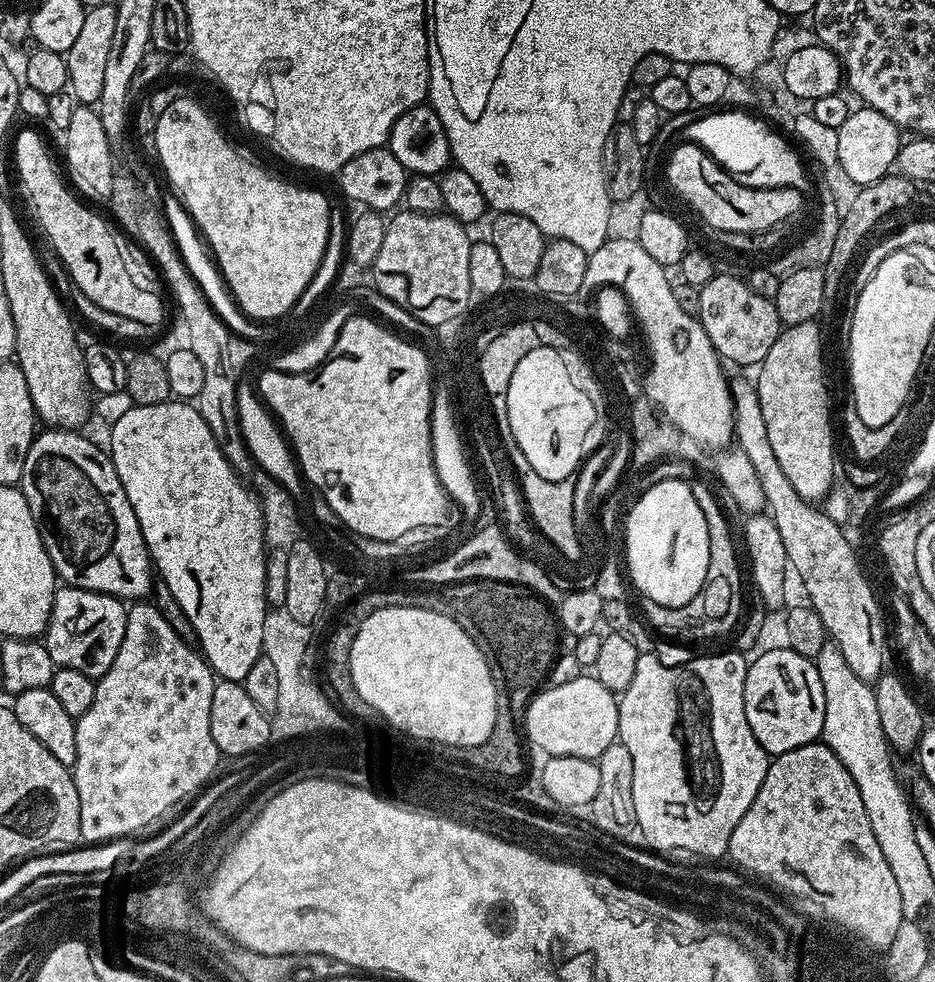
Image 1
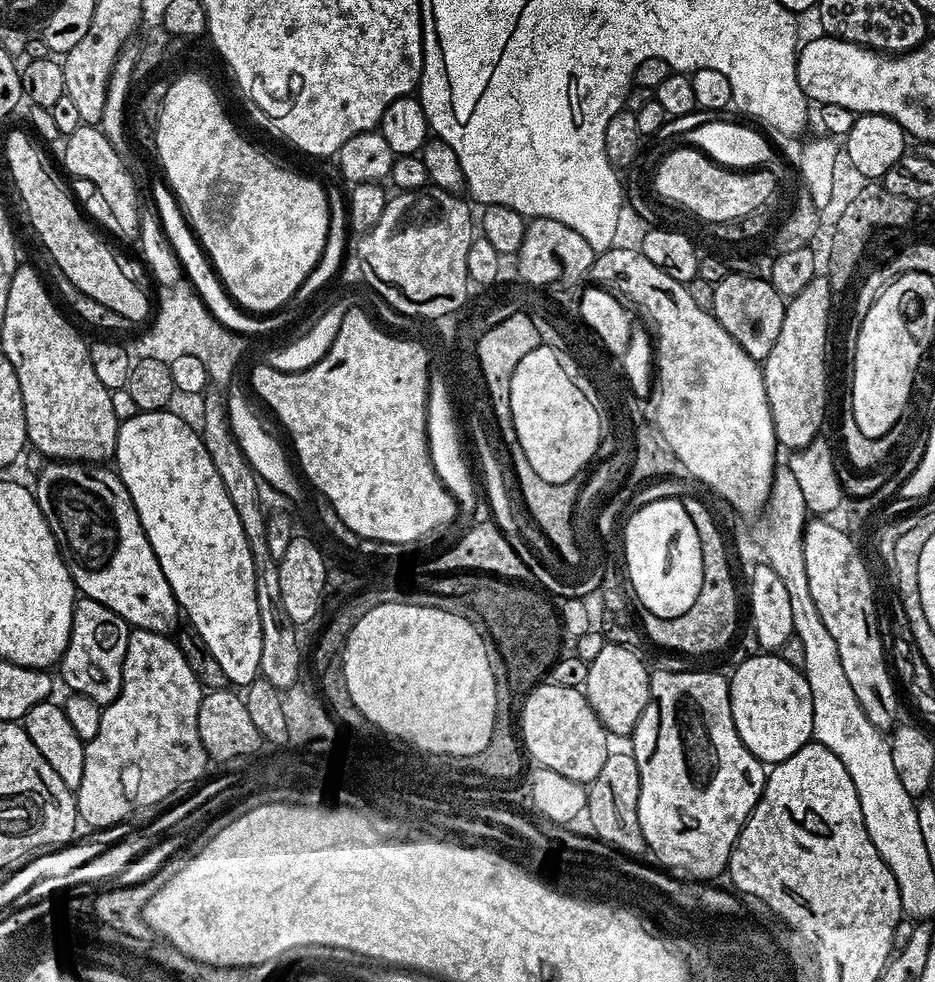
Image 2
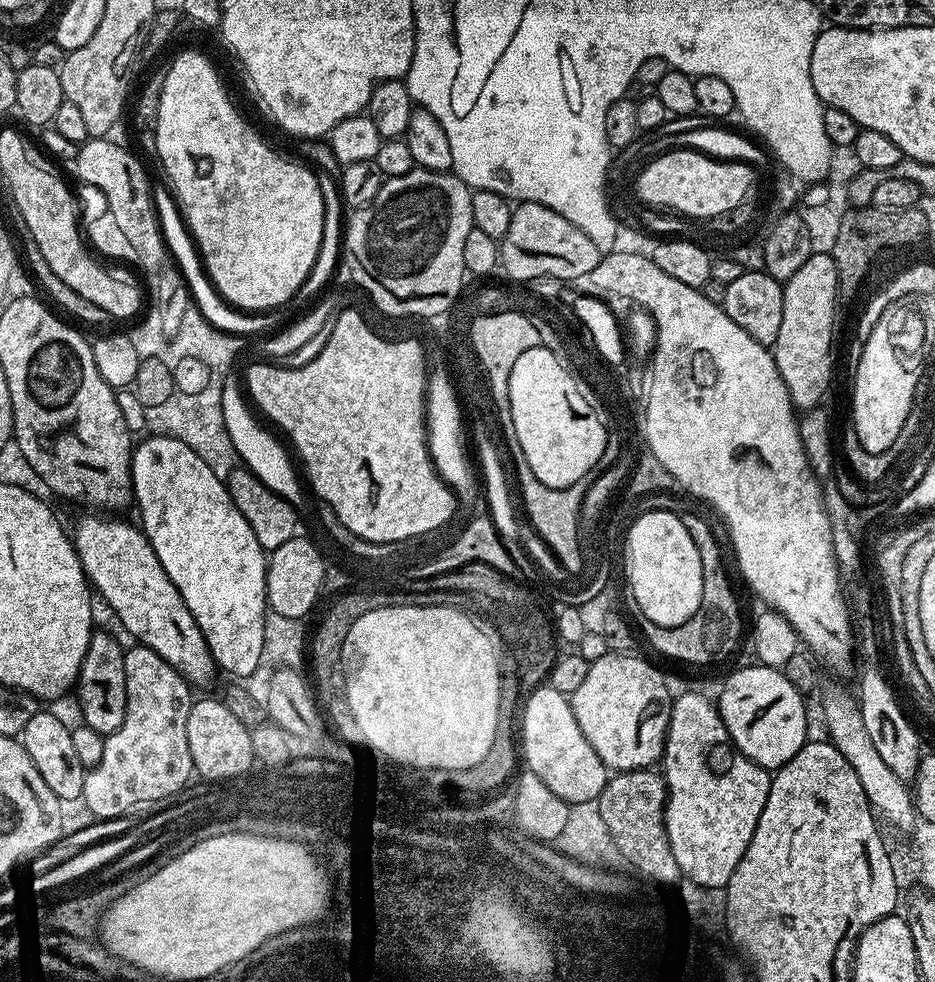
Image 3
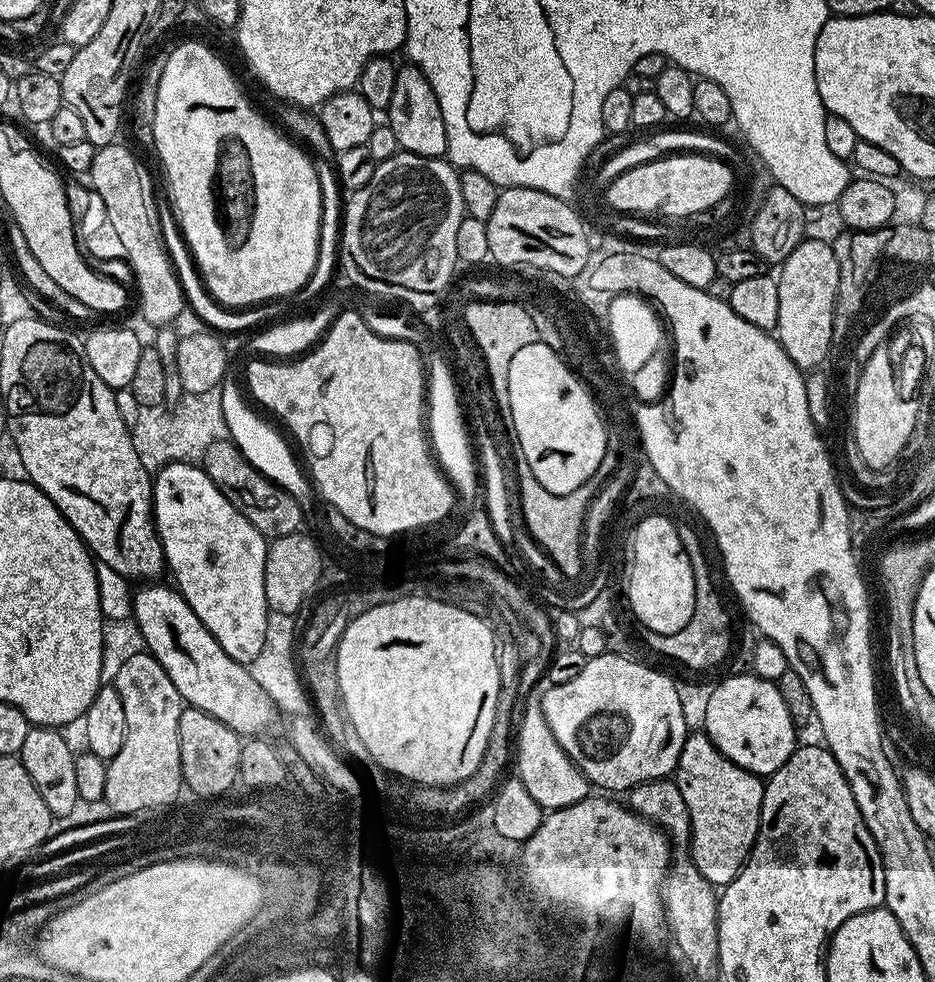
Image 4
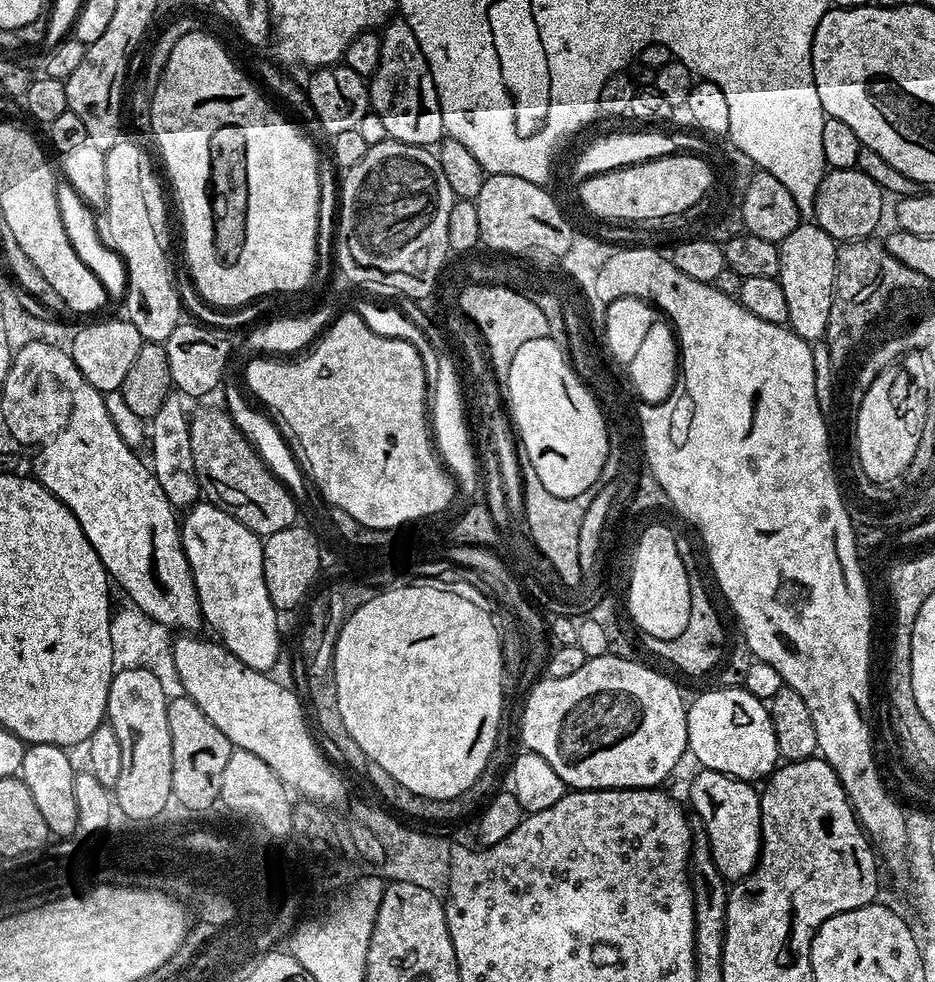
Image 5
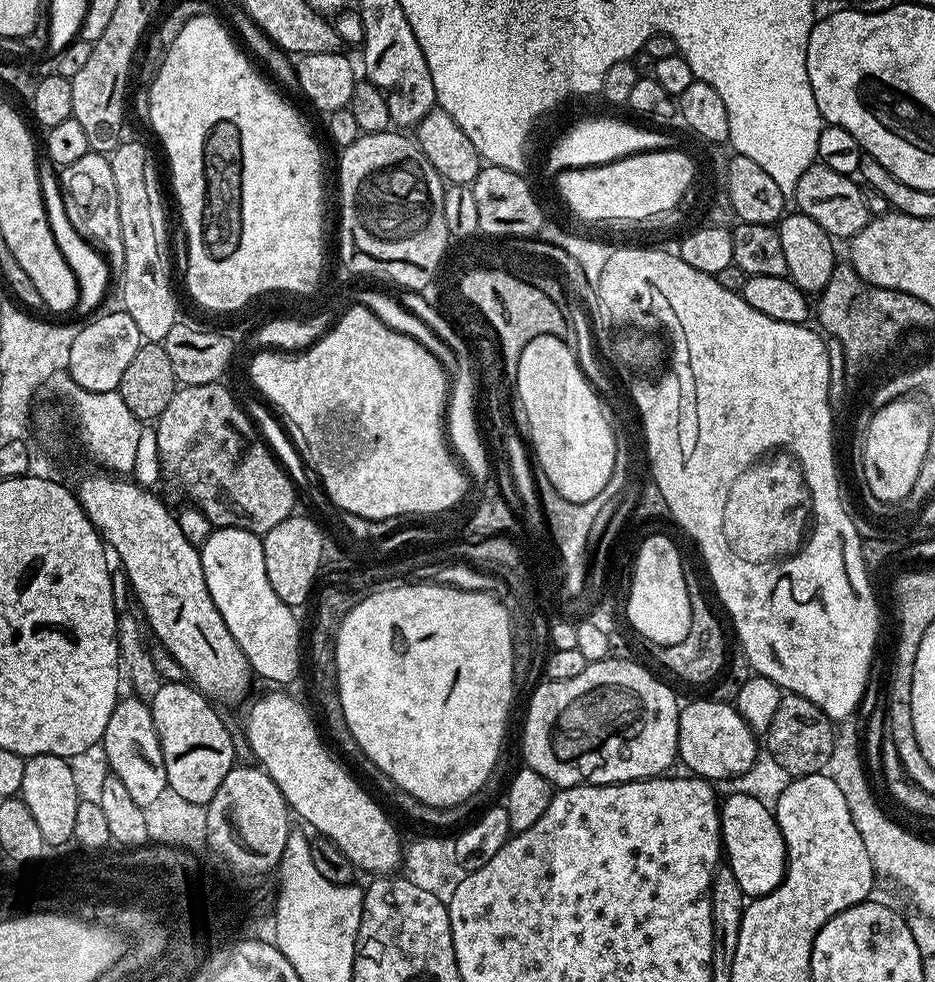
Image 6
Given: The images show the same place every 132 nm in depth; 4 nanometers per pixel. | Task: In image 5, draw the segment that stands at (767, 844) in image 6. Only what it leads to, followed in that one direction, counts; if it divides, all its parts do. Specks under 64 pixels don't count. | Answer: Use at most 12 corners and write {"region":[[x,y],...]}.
{"region":[[709,768],[691,811],[725,881],[760,860],[760,792]]}

